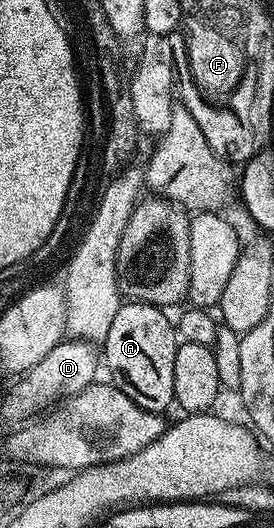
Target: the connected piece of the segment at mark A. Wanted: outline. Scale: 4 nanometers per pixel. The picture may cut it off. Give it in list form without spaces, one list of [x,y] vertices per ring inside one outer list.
[[[136,302],[122,303],[119,314],[111,321],[111,330],[107,330],[107,338],[103,342],[103,364],[109,367],[112,383],[118,390],[131,398],[147,411],[164,413],[168,404],[174,403],[173,387],[175,386],[175,354],[179,337],[174,321],[169,320],[170,313],[155,304],[139,304]]]

